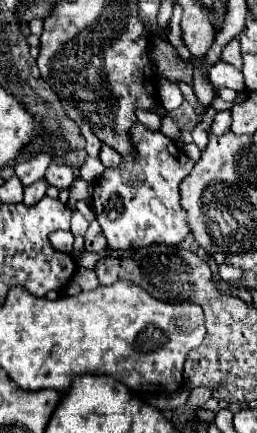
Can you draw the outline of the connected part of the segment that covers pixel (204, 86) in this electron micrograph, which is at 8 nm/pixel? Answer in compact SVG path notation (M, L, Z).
M194 58L194 92L196 92L196 98L198 98L198 104L208 107L214 98L214 92L212 92L212 86L206 82L206 78L202 76L200 68L198 68L198 62L202 62L200 58Z

